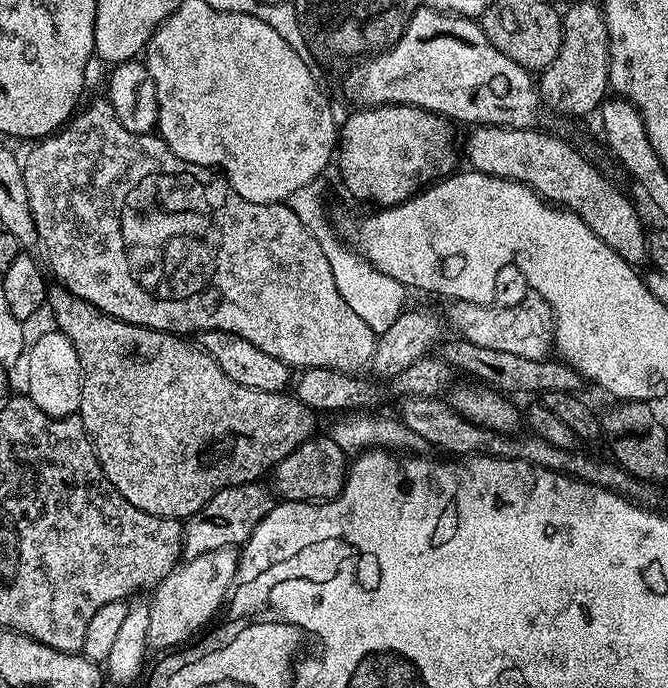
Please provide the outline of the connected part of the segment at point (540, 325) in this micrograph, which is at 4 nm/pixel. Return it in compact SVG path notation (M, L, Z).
M532 298L529 304L512 304L509 308L496 308L492 304L471 304L465 300L457 300L447 306L447 323L451 327L453 324L460 331L457 332L459 339L474 342L474 346L486 346L486 350L502 350L506 354L518 354L521 358L535 360L543 360L553 351L552 307L542 299Z

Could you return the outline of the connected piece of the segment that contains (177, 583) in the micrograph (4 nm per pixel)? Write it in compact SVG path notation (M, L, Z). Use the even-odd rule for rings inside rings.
M235 547L210 550L210 554L198 554L198 558L187 559L161 584L156 585L151 593L152 600L150 599L148 604L150 610L149 645L153 649L176 650L195 637L205 626L211 625L217 613L225 607L239 561L240 554Z

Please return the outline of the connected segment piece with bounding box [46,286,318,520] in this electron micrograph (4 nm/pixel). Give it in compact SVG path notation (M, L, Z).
M62 286L49 287L46 308L47 311L52 311L52 316L56 319L55 327L62 334L66 334L66 338L70 338L80 359L84 385L78 415L84 423L84 428L88 431L88 437L92 439L92 447L96 450L96 457L100 459L102 470L106 474L106 478L110 478L110 482L116 487L118 494L122 494L122 498L126 498L126 502L130 502L130 506L138 506L138 510L142 510L146 514L168 516L172 520L190 517L199 512L202 505L218 490L235 484L250 484L259 481L263 477L260 476L263 472L271 473L276 464L282 462L282 458L286 458L286 454L293 452L302 442L312 439L317 431L317 413L313 412L311 408L307 408L301 400L296 399L295 395L284 392L259 392L234 382L234 378L222 374L222 366L218 366L218 362L214 362L214 358L201 352L195 343L188 341L187 344L184 341L187 339L183 335L159 332L153 328L143 328L137 324L127 324L124 320L116 320L113 316L99 312L89 300L78 298Z

